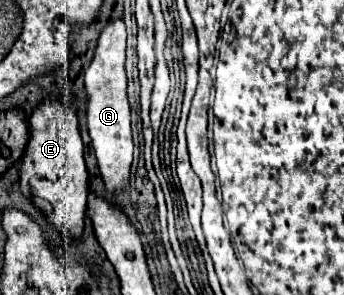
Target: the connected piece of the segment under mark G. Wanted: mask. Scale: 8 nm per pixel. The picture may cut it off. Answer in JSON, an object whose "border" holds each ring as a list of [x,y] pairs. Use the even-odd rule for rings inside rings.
{"border":[[[112,20],[102,30],[90,68],[86,70],[88,90],[88,132],[98,158],[98,168],[108,196],[116,199],[126,185],[132,164],[131,109],[128,104],[128,80],[124,72],[126,60],[126,26],[122,20]]]}

